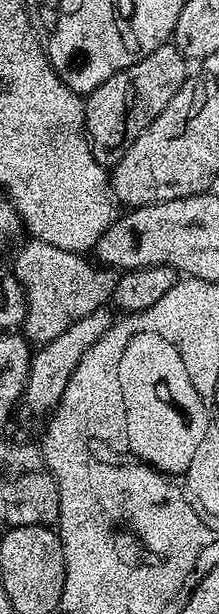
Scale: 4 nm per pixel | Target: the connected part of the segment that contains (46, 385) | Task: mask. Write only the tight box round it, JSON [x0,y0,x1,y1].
[20,307,116,417]

